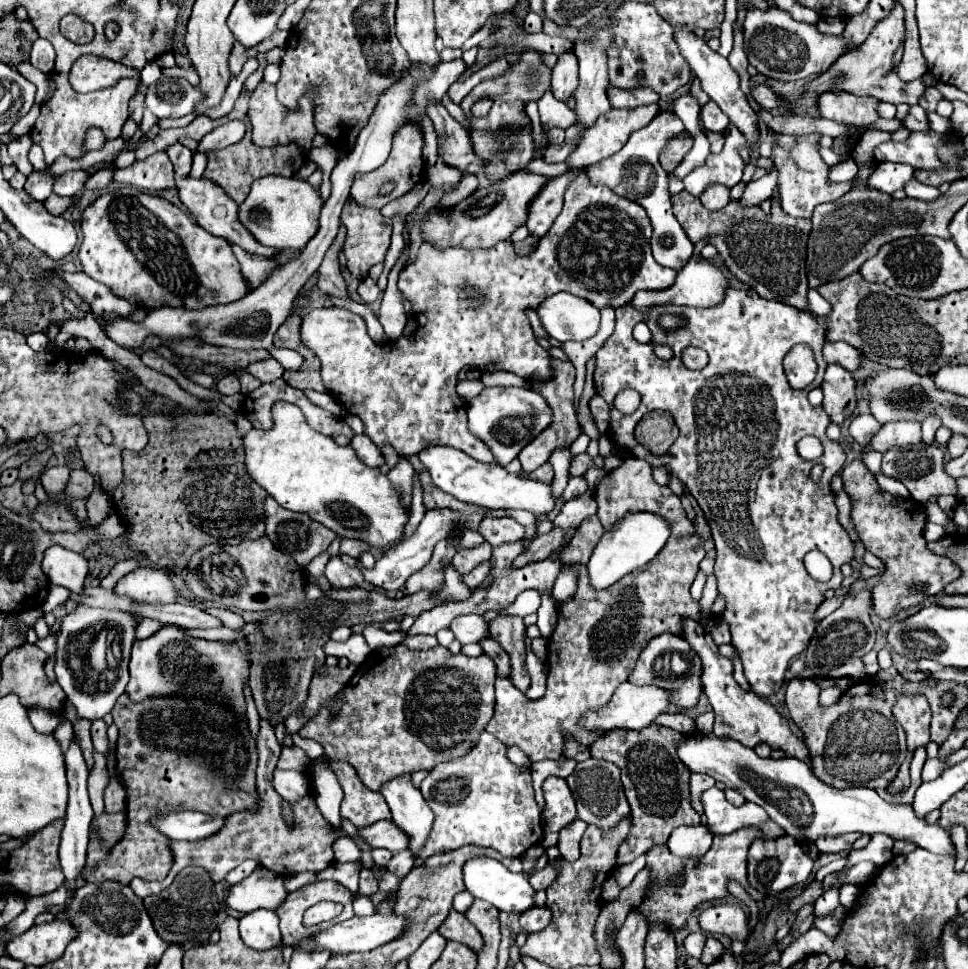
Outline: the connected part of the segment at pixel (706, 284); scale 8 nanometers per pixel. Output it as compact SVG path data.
M697 254L677 274L677 282L671 288L667 288L663 292L639 292L631 304L637 306L639 310L647 310L653 304L679 304L679 306L683 304L683 306L711 308L711 306L721 304L727 290L729 290L729 278L725 276L725 272L721 268L717 268L711 260L705 260L701 254Z

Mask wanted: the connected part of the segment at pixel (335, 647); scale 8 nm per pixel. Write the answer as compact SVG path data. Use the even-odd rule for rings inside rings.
M351 634L349 640L345 640L345 642L329 640L324 646L324 652L335 658L345 656L353 664L361 664L371 654L371 650L361 634Z

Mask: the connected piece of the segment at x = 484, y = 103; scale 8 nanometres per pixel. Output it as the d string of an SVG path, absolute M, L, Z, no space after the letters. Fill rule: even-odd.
M481 96L472 106L471 112L473 116L477 114L477 118L481 118L481 116L486 116L491 109L492 99L491 96Z

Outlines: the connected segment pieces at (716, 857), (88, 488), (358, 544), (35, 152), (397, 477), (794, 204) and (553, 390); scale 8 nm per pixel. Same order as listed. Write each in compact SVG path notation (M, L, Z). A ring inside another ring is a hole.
M767 820L765 824L761 824L761 828L739 828L739 830L727 835L714 835L711 850L701 860L697 860L697 858L681 860L681 858L673 856L667 846L651 848L647 852L647 866L653 870L653 888L647 894L645 902L639 906L641 912L647 916L649 922L667 920L673 930L679 930L697 904L729 896L729 892L727 892L727 880L729 878L735 878L751 894L753 900L761 900L761 898L765 900L767 894L761 894L759 890L751 888L747 878L745 878L747 848L757 836L777 838L777 836L783 836L783 834L785 832L777 824L773 824L773 820ZM677 874L681 874L681 884L679 886L673 884L673 876L677 876Z
M71 470L71 478L67 484L67 498L87 498L93 492L95 480L87 470Z
M343 538L343 540L341 540L339 554L347 554L347 556L353 556L353 558L359 558L359 554L361 554L363 550L371 550L371 546L365 544L365 542L361 542L361 540Z
M33 144L31 146L31 150L29 150L29 160L31 160L31 164L35 166L35 170L43 170L47 164L43 162L43 150L41 150L41 146L37 146L37 144Z
M399 456L397 466L387 474L389 480L395 484L395 488L403 494L403 502L407 506L411 504L411 478L413 478L413 474L415 474L415 470L405 456Z
M815 134L813 144L797 144L793 150L783 150L779 146L773 146L773 160L777 164L777 186L779 186L779 196L781 196L781 208L789 214L789 216L797 216L797 218L805 218L811 216L815 206L821 202L829 202L829 200L837 200L843 194L847 194L853 186L853 182L831 182L829 180L829 166L823 162L821 154L819 154L819 140Z
M553 360L553 368L555 368L555 378L553 380L547 380L547 382L533 382L535 390L539 394L545 396L547 404L551 406L553 410L553 424L541 432L533 444L527 444L521 452L519 452L519 462L521 462L521 472L529 474L533 470L537 470L541 464L545 464L551 454L557 450L557 448L569 448L577 436L581 434L579 430L579 422L577 422L577 414L575 414L575 406L573 406L573 382L575 382L575 368L571 362L561 362L561 360Z

